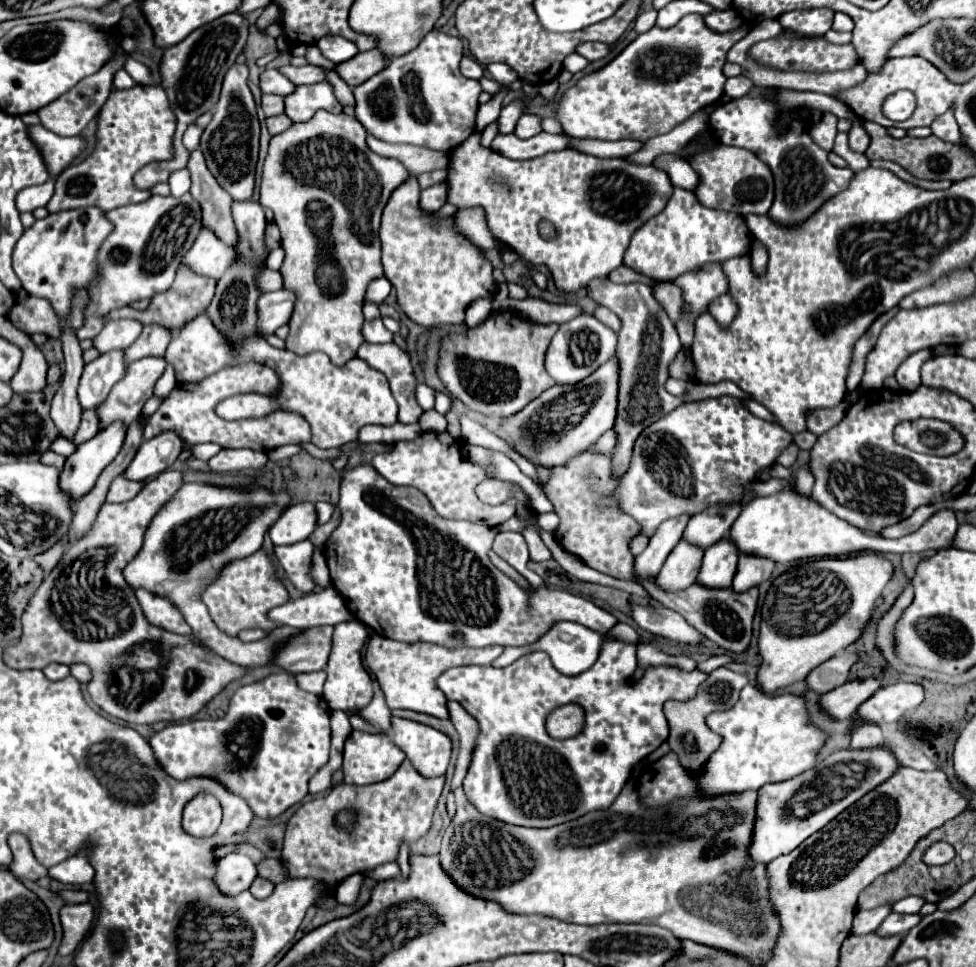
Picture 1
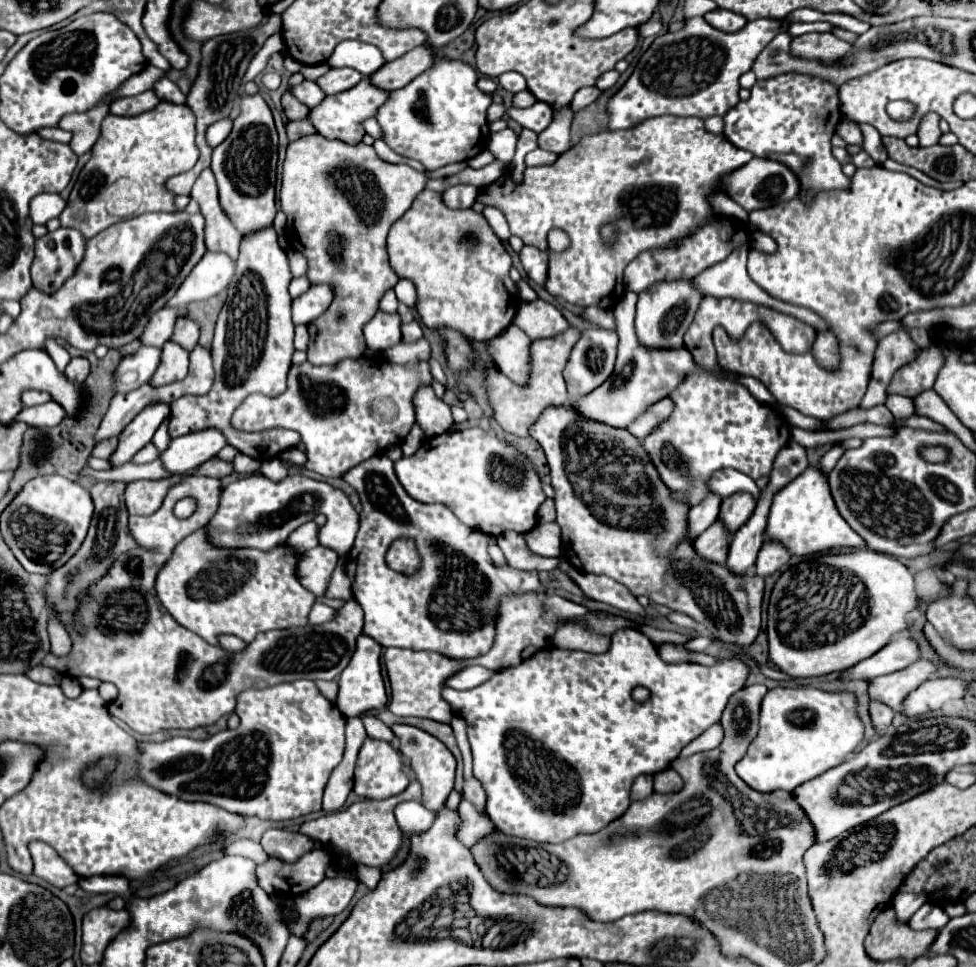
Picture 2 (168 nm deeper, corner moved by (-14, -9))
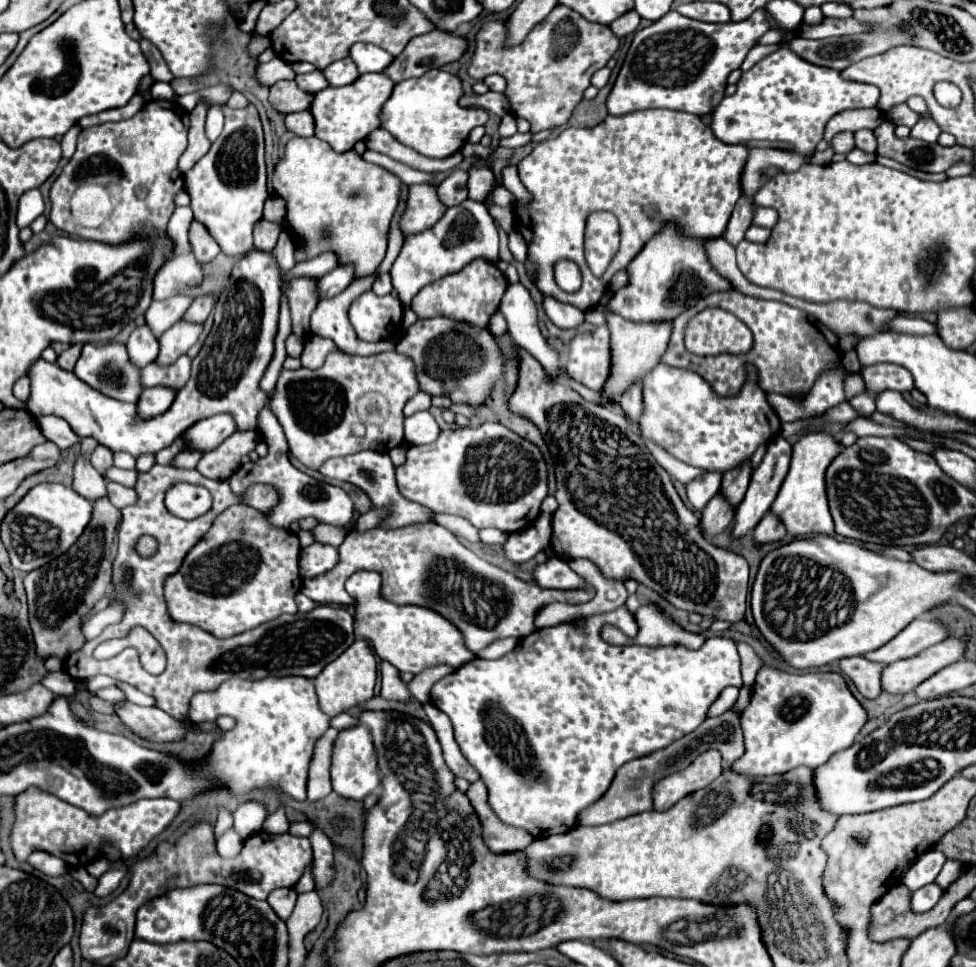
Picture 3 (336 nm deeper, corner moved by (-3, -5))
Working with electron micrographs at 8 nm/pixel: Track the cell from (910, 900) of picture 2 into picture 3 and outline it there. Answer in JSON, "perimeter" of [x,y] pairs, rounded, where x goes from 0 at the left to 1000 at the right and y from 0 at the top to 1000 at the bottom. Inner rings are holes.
{"perimeter":[[[950,880],[950,882],[942,884],[938,890],[933,890],[933,892],[929,895],[931,899],[927,901],[927,905],[925,905],[923,911],[925,911],[925,913],[929,915],[929,919],[935,923],[935,921],[944,919],[946,915],[956,913],[958,907],[962,905],[966,892],[968,892],[966,882],[962,882],[962,880]]]}

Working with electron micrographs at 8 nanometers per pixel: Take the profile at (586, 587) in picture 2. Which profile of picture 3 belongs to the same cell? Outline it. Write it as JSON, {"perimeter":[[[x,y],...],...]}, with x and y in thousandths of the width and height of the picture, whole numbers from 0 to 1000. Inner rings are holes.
{"perimeter":[[[565,576],[556,584],[552,584],[548,590],[548,601],[554,607],[569,607],[569,609],[599,609],[601,601],[593,597],[579,578]]]}

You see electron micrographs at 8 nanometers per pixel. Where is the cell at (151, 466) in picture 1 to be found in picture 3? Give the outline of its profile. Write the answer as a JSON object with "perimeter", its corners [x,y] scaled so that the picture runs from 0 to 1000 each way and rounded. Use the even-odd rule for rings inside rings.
{"perimeter":[[[228,427],[202,435],[200,440],[196,440],[196,444],[185,448],[183,452],[192,456],[190,464],[206,464],[210,468],[222,464],[239,446],[241,446],[239,431]]]}

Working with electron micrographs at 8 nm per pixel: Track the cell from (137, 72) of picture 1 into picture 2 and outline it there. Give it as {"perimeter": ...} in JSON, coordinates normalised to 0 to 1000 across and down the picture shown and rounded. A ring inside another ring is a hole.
{"perimeter":[[[172,80],[164,82],[160,88],[158,88],[158,96],[162,98],[164,104],[176,104],[176,107],[189,107],[191,104],[191,98],[182,92],[180,86],[176,86]]]}

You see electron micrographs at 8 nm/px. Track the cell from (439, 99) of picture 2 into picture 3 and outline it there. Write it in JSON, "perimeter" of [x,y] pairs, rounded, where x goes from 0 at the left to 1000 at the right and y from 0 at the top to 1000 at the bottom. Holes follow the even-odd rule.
{"perimeter":[[[442,71],[435,78],[427,80],[427,82],[415,82],[411,86],[405,88],[401,100],[397,102],[397,107],[390,113],[390,131],[397,133],[409,148],[425,154],[427,158],[435,160],[435,162],[446,162],[446,164],[454,164],[460,162],[464,158],[468,158],[481,142],[481,135],[489,129],[497,129],[497,125],[501,123],[501,117],[497,113],[491,111],[472,111],[470,102],[476,98],[472,82],[464,75],[458,75],[454,71]]]}

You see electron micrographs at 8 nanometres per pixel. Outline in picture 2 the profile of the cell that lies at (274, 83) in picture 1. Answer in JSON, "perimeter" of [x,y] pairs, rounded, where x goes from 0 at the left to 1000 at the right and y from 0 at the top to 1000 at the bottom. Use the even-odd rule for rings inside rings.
{"perimeter":[[[309,84],[305,90],[301,90],[301,98],[311,109],[318,109],[318,113],[324,111],[324,109],[328,109],[332,104],[332,100],[334,100],[334,96],[326,90],[324,84]]]}

